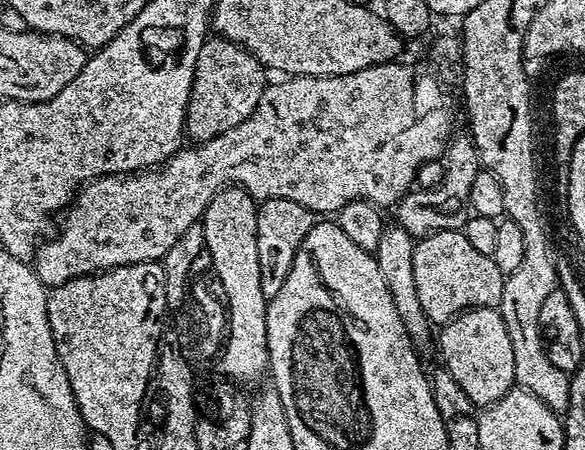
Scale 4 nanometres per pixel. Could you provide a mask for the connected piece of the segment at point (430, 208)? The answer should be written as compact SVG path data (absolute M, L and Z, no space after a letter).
M453 137L446 147L446 157L443 159L444 179L432 190L413 188L396 203L394 207L395 225L401 226L412 234L413 239L425 238L428 234L437 234L439 230L463 231L469 220L466 213L470 188L474 184L474 176L481 170L480 157L471 137Z

